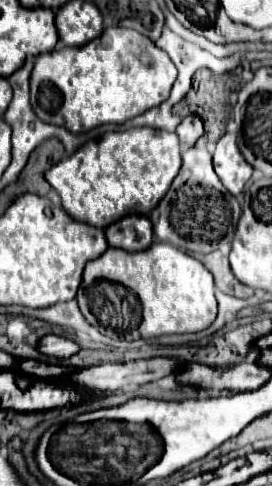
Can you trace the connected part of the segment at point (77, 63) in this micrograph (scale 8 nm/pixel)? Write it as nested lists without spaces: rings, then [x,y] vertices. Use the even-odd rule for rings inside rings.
[[[105,28],[99,38],[81,48],[57,48],[37,56],[31,72],[31,106],[33,112],[49,124],[67,128],[71,134],[83,134],[101,124],[123,124],[145,110],[165,102],[177,78],[175,64],[149,38],[127,28]]]

